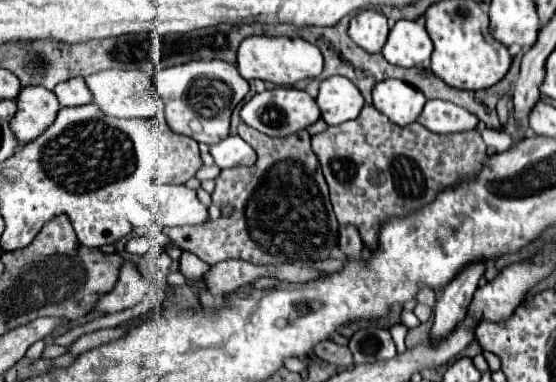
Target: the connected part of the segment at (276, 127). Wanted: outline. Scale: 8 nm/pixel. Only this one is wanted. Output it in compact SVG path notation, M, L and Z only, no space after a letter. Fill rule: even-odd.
M276 87L272 91L264 91L264 93L256 93L242 109L240 109L240 117L246 125L258 129L260 133L266 133L270 137L290 137L302 129L306 129L308 125L316 123L320 119L320 111L318 111L318 103L312 95L308 95L304 89L296 89L296 87Z

